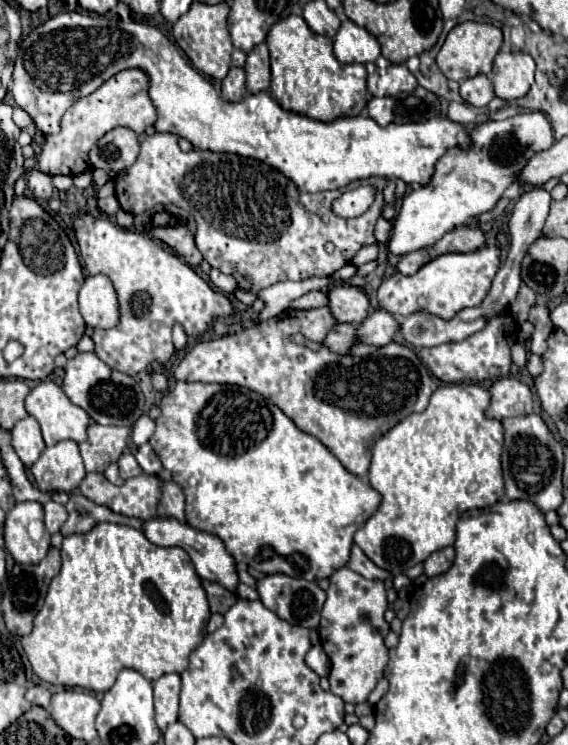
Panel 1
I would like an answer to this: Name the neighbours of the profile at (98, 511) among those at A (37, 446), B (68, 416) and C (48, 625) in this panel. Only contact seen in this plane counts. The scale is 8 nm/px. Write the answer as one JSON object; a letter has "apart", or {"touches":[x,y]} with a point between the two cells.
{"A":"apart","B":"apart","C":{"touches":[100,523]}}

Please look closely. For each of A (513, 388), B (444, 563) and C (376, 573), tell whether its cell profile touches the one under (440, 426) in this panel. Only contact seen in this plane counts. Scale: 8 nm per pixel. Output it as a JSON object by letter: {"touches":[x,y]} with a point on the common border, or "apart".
{"A":{"touches":[488,405]},"B":{"touches":[436,551]},"C":{"touches":[371,559]}}

